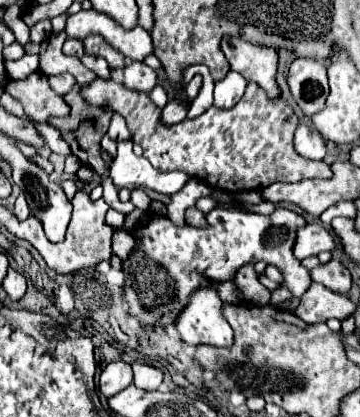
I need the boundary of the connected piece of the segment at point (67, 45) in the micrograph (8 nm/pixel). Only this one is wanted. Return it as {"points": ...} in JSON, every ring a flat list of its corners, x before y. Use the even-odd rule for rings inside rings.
{"points":[[67,39,67,41,63,43,63,53,81,59,81,57,85,55,85,51,83,51,83,43,77,41,77,39]]}

